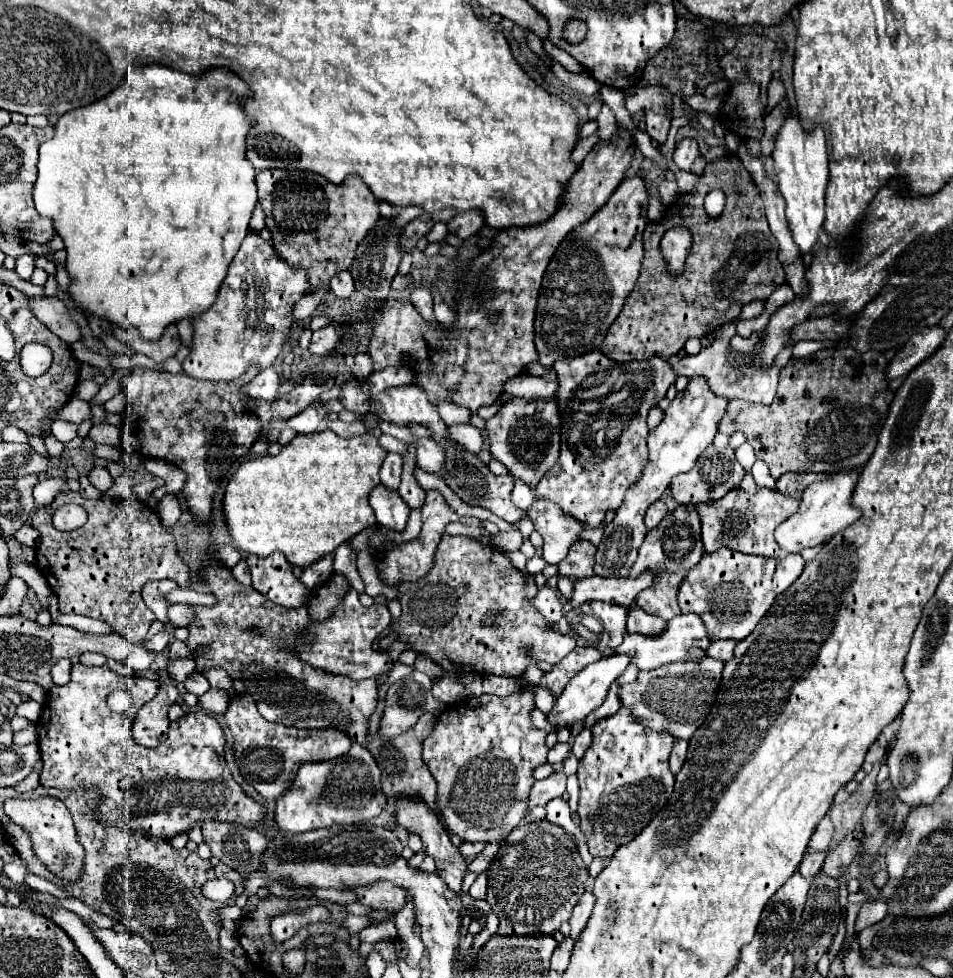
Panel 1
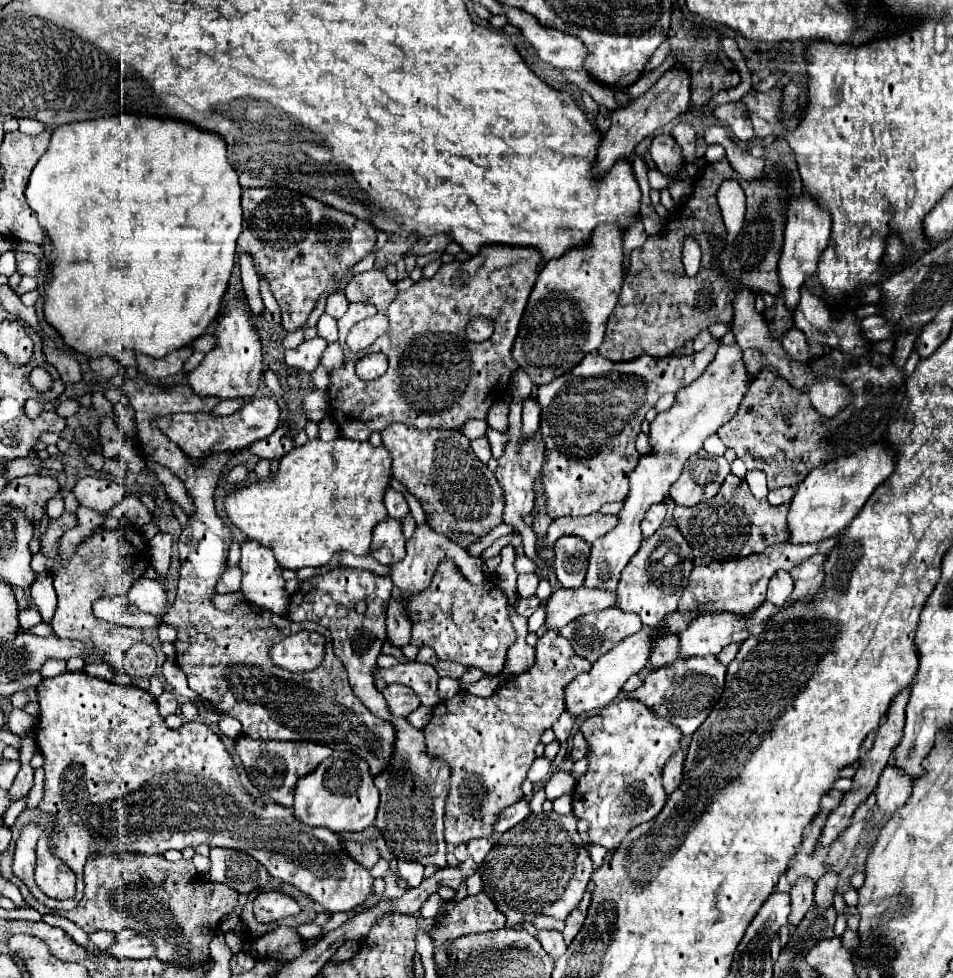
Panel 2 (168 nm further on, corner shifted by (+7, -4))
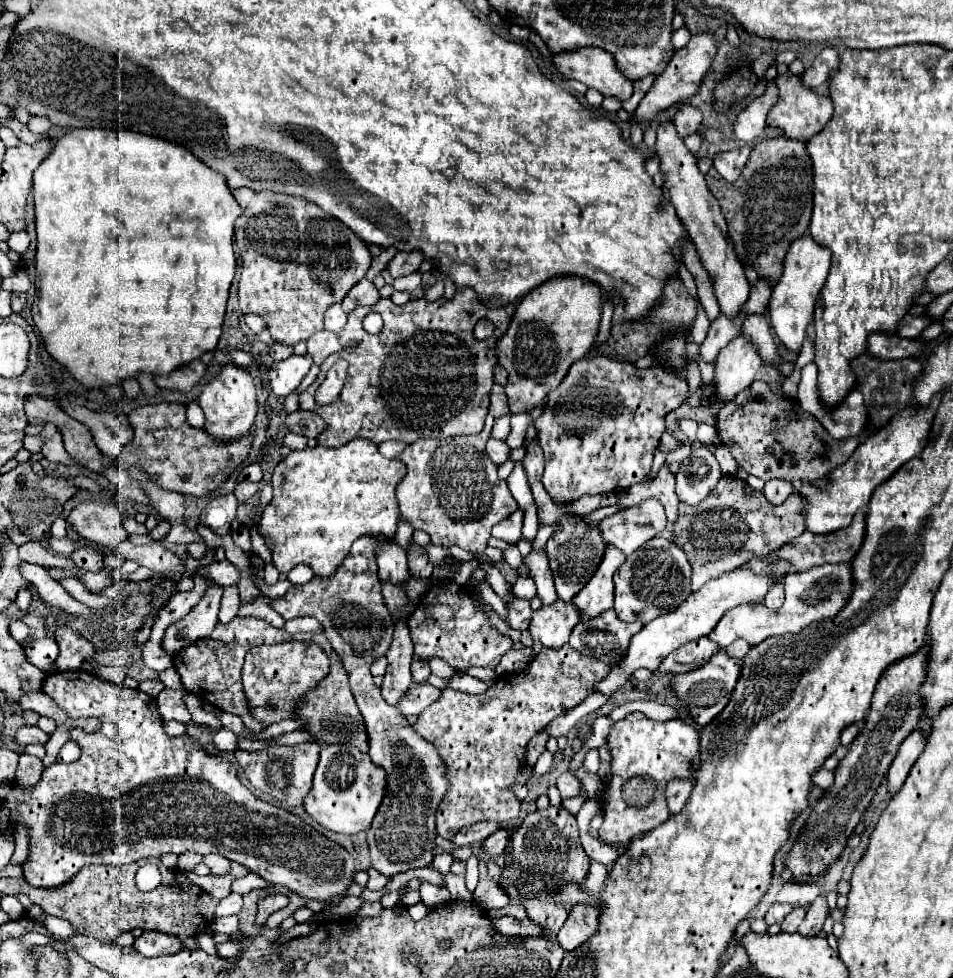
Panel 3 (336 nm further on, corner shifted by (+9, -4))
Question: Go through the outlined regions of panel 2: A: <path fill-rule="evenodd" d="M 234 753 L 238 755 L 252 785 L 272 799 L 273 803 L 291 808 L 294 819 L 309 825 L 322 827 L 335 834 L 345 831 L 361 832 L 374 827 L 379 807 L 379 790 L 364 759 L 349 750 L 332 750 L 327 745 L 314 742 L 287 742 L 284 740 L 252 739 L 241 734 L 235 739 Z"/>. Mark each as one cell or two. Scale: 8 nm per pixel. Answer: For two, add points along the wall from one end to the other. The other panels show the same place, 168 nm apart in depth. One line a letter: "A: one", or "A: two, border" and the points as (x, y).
A: two, border (333, 750), (329, 756), (324, 758), (295, 783), (291, 808)

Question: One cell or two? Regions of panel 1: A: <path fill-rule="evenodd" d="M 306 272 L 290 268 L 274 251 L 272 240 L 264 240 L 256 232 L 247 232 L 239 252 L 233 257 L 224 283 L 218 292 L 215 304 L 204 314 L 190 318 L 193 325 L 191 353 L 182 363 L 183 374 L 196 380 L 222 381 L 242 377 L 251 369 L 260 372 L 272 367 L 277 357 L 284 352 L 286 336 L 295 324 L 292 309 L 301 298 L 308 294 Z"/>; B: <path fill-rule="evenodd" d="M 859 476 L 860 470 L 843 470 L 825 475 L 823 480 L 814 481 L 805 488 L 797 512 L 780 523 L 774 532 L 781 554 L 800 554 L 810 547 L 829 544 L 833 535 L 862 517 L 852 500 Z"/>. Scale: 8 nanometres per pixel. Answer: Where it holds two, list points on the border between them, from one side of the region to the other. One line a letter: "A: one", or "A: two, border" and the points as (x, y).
A: one
B: one

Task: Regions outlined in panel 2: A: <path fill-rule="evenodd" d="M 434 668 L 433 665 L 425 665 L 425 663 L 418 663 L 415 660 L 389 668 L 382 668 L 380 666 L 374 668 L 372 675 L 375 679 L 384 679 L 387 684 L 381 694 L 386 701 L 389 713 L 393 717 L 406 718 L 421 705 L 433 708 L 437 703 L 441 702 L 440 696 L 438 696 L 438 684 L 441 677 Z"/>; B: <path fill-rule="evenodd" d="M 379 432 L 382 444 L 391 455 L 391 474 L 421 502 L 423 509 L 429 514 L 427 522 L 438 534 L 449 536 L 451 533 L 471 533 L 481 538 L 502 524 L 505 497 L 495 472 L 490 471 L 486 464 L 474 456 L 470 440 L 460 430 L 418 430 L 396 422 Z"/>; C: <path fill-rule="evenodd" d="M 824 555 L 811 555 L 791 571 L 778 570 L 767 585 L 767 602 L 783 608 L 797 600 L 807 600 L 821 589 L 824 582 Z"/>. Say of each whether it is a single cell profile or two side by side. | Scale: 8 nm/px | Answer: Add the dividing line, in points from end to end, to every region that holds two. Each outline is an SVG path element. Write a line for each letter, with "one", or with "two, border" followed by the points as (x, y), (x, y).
A: two, border (387, 684), (397, 682), (407, 685), (417, 695), (421, 704)
B: one
C: two, border (789, 572), (793, 579), (793, 588), (789, 595), (791, 601)

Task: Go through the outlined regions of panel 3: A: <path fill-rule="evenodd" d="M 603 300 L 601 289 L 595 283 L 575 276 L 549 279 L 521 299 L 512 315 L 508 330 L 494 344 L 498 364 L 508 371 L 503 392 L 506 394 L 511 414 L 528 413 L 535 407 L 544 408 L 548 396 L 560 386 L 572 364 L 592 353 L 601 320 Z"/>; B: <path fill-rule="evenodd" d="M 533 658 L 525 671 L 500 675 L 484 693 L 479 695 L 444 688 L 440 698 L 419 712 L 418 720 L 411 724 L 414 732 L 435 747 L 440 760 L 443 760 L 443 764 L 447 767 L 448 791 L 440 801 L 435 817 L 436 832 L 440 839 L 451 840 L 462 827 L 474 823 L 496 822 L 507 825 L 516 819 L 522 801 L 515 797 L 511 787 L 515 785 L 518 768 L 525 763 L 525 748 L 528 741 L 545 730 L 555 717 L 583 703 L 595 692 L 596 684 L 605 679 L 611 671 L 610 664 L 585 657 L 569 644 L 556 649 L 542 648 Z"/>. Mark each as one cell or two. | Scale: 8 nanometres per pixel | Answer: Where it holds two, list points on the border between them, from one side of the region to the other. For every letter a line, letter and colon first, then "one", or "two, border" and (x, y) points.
A: one
B: one

